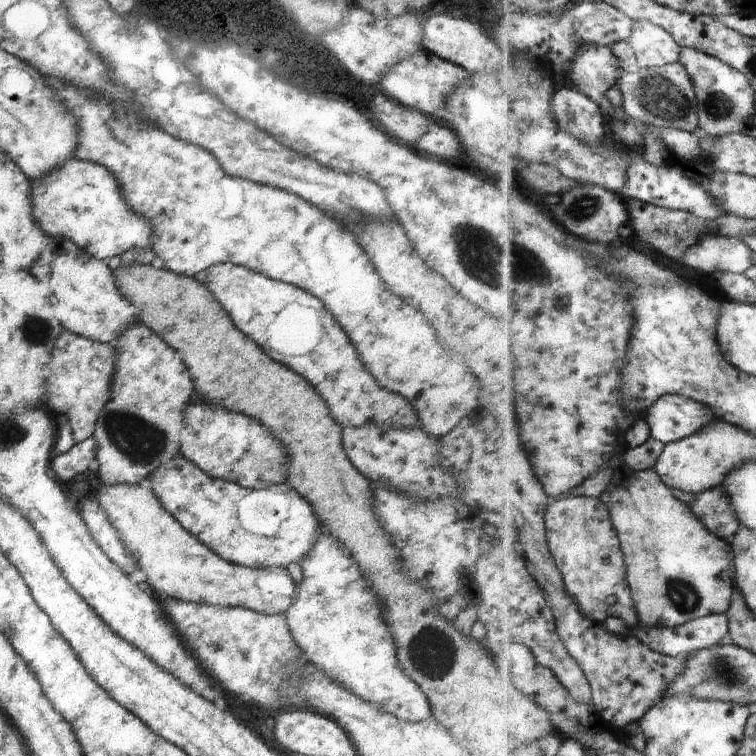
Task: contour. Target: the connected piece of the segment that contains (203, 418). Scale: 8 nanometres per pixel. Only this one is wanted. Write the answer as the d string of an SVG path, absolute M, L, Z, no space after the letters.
M198 394L184 408L184 428L180 430L179 450L192 464L215 479L260 490L286 482L290 457L287 448L266 427L250 416L212 408Z

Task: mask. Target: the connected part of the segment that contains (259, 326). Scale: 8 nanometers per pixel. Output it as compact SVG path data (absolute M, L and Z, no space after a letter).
M234 263L209 266L194 278L216 297L240 332L254 340L272 360L291 368L315 388L341 427L389 425L402 430L421 426L416 410L405 398L380 388L368 374L348 335L311 292Z

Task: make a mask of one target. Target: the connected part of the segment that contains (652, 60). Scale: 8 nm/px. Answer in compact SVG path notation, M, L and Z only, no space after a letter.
M636 22L632 46L644 69L678 62L682 54L682 46L676 42L676 38L652 22Z

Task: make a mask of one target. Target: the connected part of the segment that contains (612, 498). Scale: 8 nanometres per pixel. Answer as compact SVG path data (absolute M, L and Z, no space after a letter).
M617 454L612 462L608 463L608 466L613 468L613 474L617 471L622 474L614 478L614 482L608 488L610 492L604 492L602 500L612 510L614 526L620 534L620 540L624 540L624 552L628 556L628 570L632 576L631 587L640 622L653 627L682 627L683 624L707 617L708 614L728 614L736 587L736 578L732 578L735 560L733 546L730 546L732 541L720 540L688 503L676 498L676 494L655 468L633 469L624 460L623 454Z

